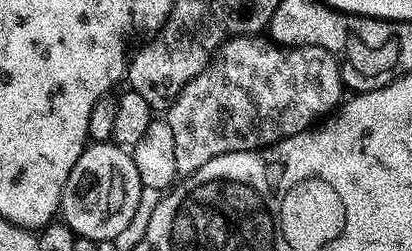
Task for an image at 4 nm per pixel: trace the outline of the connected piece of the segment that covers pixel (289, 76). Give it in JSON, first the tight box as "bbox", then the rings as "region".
{"bbox":[167,35,343,175],"region":[[[250,35],[226,41],[208,67],[183,89],[167,110],[171,135],[175,135],[175,167],[178,174],[188,175],[199,171],[203,163],[211,163],[211,159],[219,155],[267,149],[278,141],[304,133],[342,104],[343,69],[330,50],[321,45],[274,47],[268,40],[261,39],[260,36]]]}

